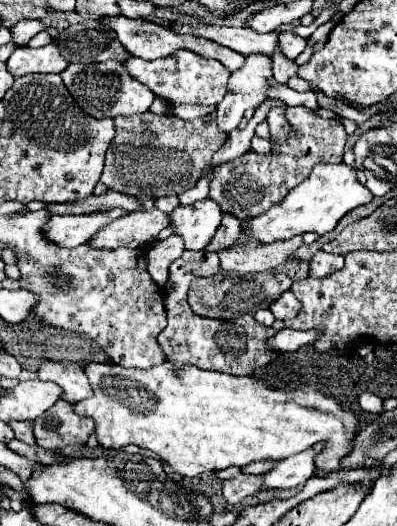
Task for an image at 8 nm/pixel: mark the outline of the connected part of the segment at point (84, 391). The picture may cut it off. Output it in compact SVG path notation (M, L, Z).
M43 362L37 376L39 376L39 380L49 380L49 382L59 384L63 388L63 392L67 392L69 402L79 402L79 400L93 396L85 370L79 364Z

